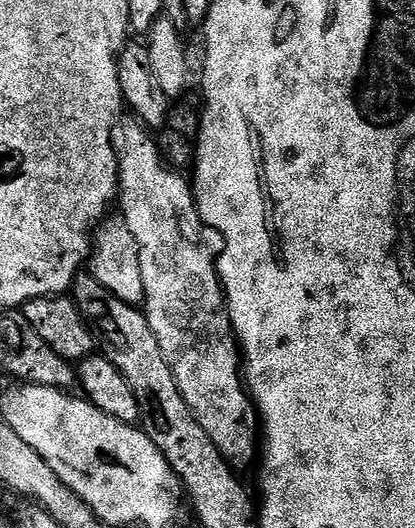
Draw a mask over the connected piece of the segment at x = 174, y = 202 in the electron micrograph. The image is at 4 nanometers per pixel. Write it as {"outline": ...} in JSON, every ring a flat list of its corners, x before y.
{"outline":[[132,116,122,117,113,127,113,147,117,153,117,185,119,187,119,203,121,202,119,214,124,218,127,228,131,228,131,236,135,236,135,244,139,244,139,268,143,268,143,288,145,289,143,303,145,319,151,324,151,332,155,332,155,340,159,340,159,348,175,376,175,384,179,388,183,400,187,400,187,408,191,408,195,420,199,420,199,424,203,424,203,432,207,432,207,436,211,436,211,444,215,444,215,448,219,448,219,452,234,468,249,466,252,462,254,465,259,454,259,415,251,405,251,395,243,381,243,355,237,341,237,333,233,331,233,322,229,319,229,308,225,305,225,291,221,289,221,277,217,275,219,250,218,247,213,247,213,242,209,239,210,231,207,229,205,221,199,216,197,202,193,199,193,187,190,179,184,178,181,175,184,173,167,165,165,157,161,154,158,139]]}

